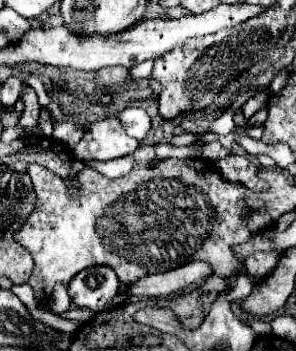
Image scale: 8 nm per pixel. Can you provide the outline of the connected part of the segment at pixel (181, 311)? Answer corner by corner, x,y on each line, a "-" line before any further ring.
187,293
187,295
179,295
175,299
165,299
163,307
173,309
173,313
177,315
177,319
181,321
181,325
185,329
197,329
203,321
203,305
199,303
199,293

